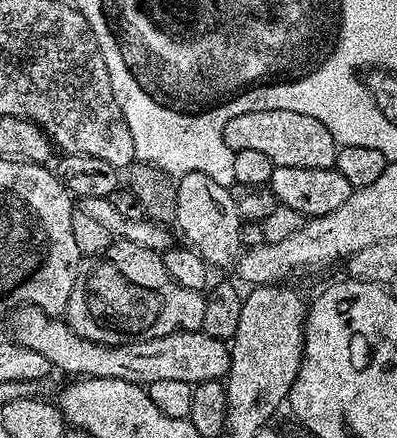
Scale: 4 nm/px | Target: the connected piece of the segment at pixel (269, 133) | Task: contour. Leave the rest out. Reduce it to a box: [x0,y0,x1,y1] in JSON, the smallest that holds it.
[222,110,339,168]

